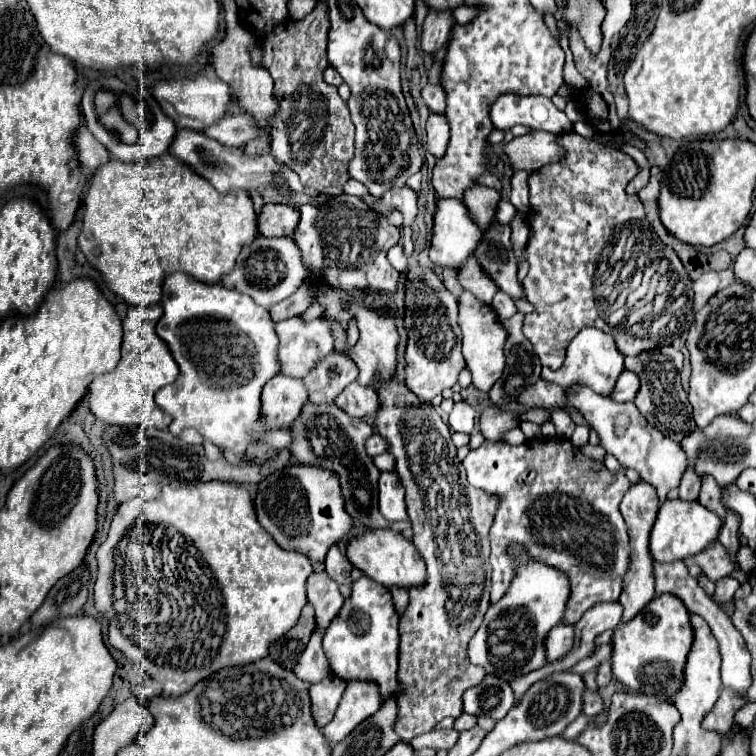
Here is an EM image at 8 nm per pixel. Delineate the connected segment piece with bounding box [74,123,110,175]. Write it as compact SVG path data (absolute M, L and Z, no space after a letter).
M84 123L74 133L74 147L76 147L76 153L78 153L80 167L82 167L84 175L92 173L96 167L104 165L110 159L104 145L94 139L94 135L86 129Z

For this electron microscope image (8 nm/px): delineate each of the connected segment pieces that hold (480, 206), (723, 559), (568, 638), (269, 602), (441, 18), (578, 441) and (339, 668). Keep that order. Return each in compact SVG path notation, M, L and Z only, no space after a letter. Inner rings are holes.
M480 183L466 189L466 195L464 195L464 203L470 209L470 213L474 215L474 219L478 221L480 229L486 229L486 225L494 223L492 217L494 217L494 209L496 209L498 201L500 201L500 193L492 187L486 187Z
M714 543L708 549L704 549L702 553L698 553L694 557L694 561L712 581L718 581L734 571L734 563L720 543Z
M558 625L554 631L546 635L544 647L546 647L546 659L556 661L564 657L574 643L574 627L572 625Z
M206 481L206 483L198 483L198 485L190 485L190 487L178 487L178 489L172 489L170 485L166 485L166 489L162 489L160 495L152 501L136 497L136 499L120 503L118 511L112 519L108 537L100 545L96 559L98 559L98 579L94 585L94 599L96 599L96 609L110 623L108 625L110 645L116 647L118 651L122 651L126 655L126 659L130 659L132 663L140 663L142 669L152 679L156 679L160 683L162 693L168 697L176 697L176 695L186 693L192 685L196 685L198 681L206 679L208 675L220 671L224 667L244 665L248 661L258 661L258 659L266 657L268 647L278 637L284 637L286 631L300 617L300 611L306 605L306 579L314 571L314 567L306 555L282 549L270 537L270 533L266 533L266 529L262 529L262 525L256 519L254 503L252 503L248 489L244 485L228 483L228 481Z
M428 11L420 33L420 49L424 53L434 53L444 47L454 25L456 21L452 19L450 11Z
M577 425L571 437L572 444L580 448L588 442L590 428L585 425Z
M360 577L352 583L352 593L344 601L338 617L322 637L322 649L328 657L332 673L344 681L370 681L378 685L380 703L398 697L402 687L398 681L398 613L388 589L376 581Z

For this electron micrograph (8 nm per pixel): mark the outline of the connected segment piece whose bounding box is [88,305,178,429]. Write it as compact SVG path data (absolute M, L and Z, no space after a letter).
M160 305L132 307L126 313L126 319L122 321L124 341L122 341L122 359L118 367L110 373L98 375L90 383L88 399L90 399L90 411L96 415L96 419L112 425L140 425L140 427L168 429L170 415L156 405L154 393L164 385L174 383L174 379L178 377L178 365L168 345L156 335L156 321L160 317L162 317Z

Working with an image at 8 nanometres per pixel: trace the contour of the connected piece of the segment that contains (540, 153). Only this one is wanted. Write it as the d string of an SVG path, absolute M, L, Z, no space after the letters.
M532 131L530 135L516 137L510 143L504 143L502 151L514 171L536 171L556 163L564 153L556 143L556 135L546 131Z

